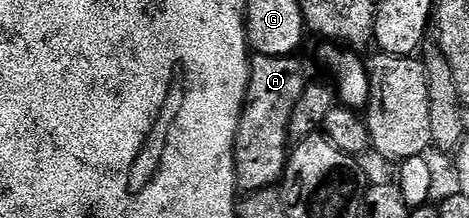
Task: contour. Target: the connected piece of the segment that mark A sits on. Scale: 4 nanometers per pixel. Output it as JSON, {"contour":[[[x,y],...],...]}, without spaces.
{"contour":[[[251,56],[246,104],[234,140],[234,183],[243,194],[277,186],[286,172],[292,107],[296,107],[296,99],[308,84],[306,69],[298,60],[297,56]]]}

